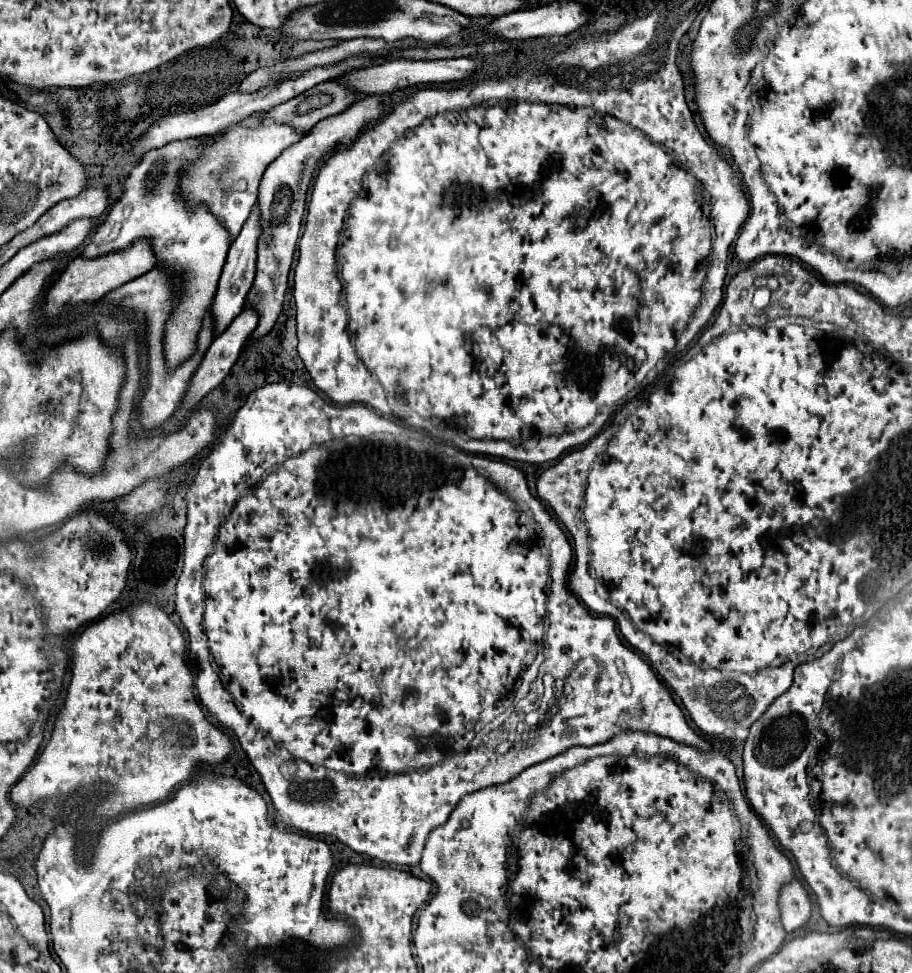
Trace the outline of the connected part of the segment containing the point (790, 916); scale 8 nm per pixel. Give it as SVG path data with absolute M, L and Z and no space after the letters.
M791 882L781 892L781 918L787 932L793 932L797 928L803 928L807 920L811 918L811 898L809 892L799 884Z

